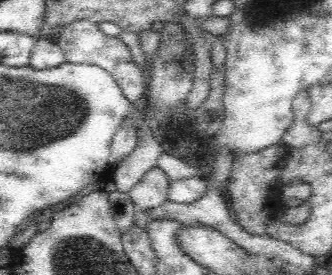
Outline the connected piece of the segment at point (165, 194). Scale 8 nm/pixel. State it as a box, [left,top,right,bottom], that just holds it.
[129,167,169,213]

